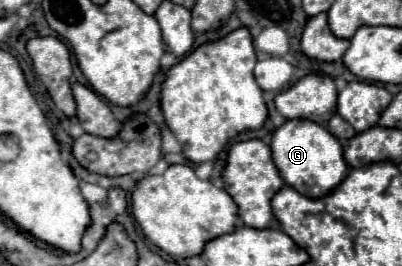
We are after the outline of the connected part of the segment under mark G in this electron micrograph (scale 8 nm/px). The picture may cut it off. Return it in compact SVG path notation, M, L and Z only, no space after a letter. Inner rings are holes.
M306 118L286 120L280 128L276 128L272 132L270 148L272 148L274 164L280 170L284 182L310 198L328 194L332 188L336 188L342 182L342 178L348 172L344 156L340 154L338 138L332 136L324 126Z

